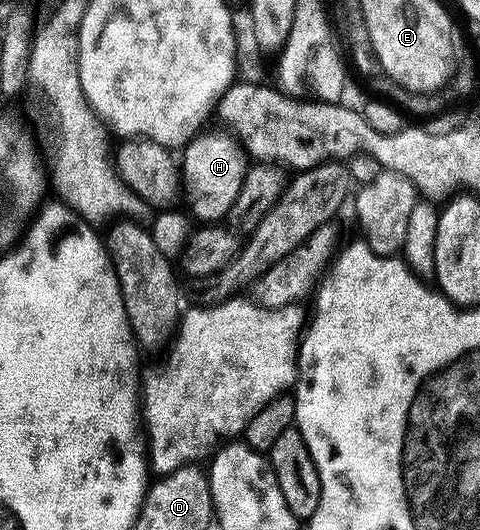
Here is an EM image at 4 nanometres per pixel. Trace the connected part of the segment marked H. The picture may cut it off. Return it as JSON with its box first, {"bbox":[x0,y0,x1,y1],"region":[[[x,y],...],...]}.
{"bbox":[182,132,250,223],"region":[[[208,132],[197,133],[182,149],[182,189],[186,201],[188,197],[191,216],[195,220],[197,217],[200,223],[216,223],[231,214],[234,199],[238,199],[238,191],[242,191],[244,176],[250,168],[249,154],[231,132]]]}

